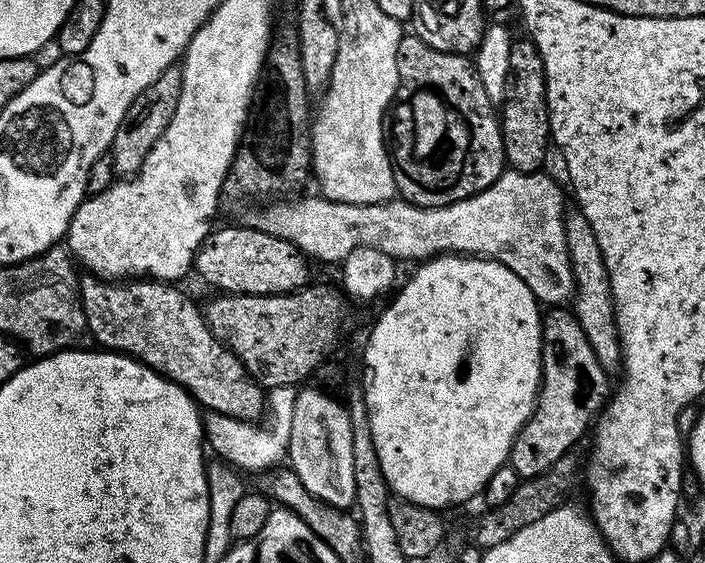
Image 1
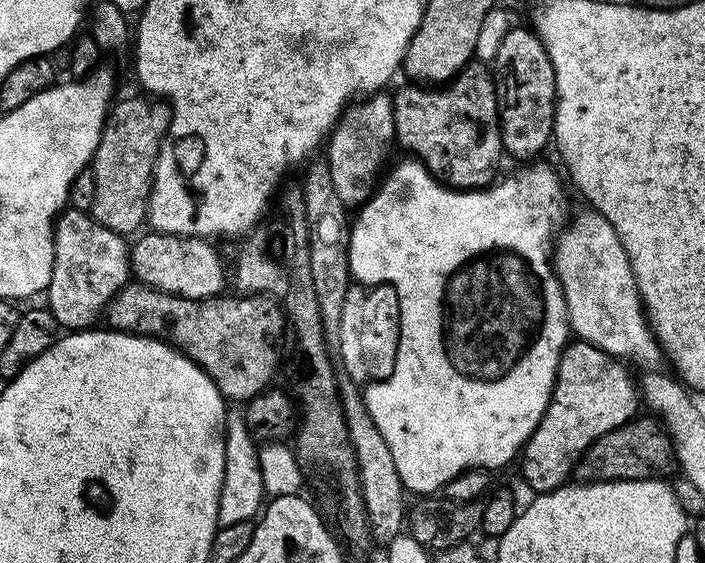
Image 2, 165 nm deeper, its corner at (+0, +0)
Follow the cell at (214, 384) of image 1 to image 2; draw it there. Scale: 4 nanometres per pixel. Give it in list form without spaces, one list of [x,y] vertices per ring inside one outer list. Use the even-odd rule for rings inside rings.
[[[67,207],[60,213],[59,216],[56,217],[56,221],[53,224],[53,232],[54,242],[55,242],[55,250],[54,250],[54,266],[51,267],[51,278],[48,283],[46,289],[46,297],[48,296],[48,301],[46,301],[46,306],[49,312],[52,313],[52,316],[55,318],[57,325],[64,330],[67,331],[83,331],[93,327],[93,324],[96,320],[99,321],[101,314],[104,309],[108,307],[109,301],[116,296],[116,292],[118,289],[125,286],[125,284],[129,283],[131,279],[131,249],[127,240],[121,233],[110,230],[108,227],[102,226],[98,221],[93,219],[91,215],[87,212],[80,212],[76,208]]]

